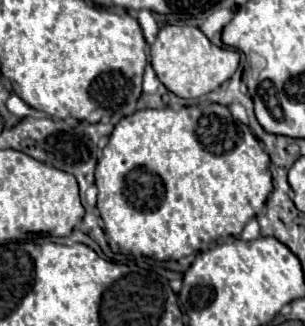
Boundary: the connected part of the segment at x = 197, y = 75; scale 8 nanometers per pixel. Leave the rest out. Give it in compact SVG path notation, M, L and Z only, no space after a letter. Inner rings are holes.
M164 26L160 28L156 42L150 46L152 68L158 80L180 98L198 98L216 90L222 82L230 80L230 76L238 68L238 52L234 48L214 46L200 28L194 26Z

